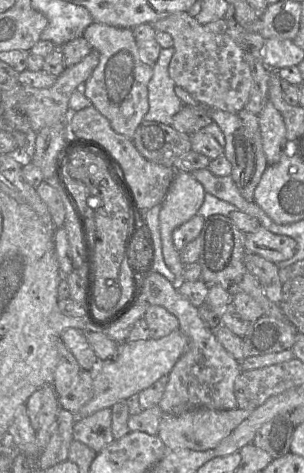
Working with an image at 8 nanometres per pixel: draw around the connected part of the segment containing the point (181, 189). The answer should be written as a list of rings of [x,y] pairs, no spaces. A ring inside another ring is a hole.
[[[176,171],[174,179],[161,203],[159,214],[162,252],[166,265],[179,282],[183,262],[173,242],[173,231],[198,214],[206,191],[189,172]]]

